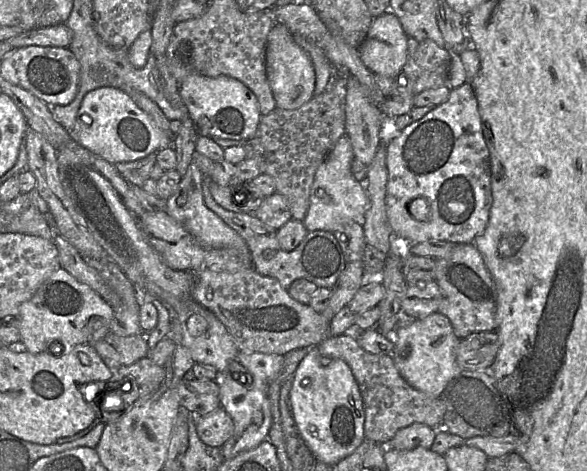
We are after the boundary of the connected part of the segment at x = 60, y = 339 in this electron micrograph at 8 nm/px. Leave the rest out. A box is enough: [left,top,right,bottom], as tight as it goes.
[17,268,114,354]

